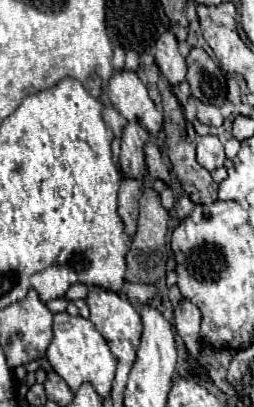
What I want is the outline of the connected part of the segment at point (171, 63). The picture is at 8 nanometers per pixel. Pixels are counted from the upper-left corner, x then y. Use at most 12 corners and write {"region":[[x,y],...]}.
{"region":[[165,31],[155,45],[155,63],[171,85],[185,81],[187,65],[177,39]]}

